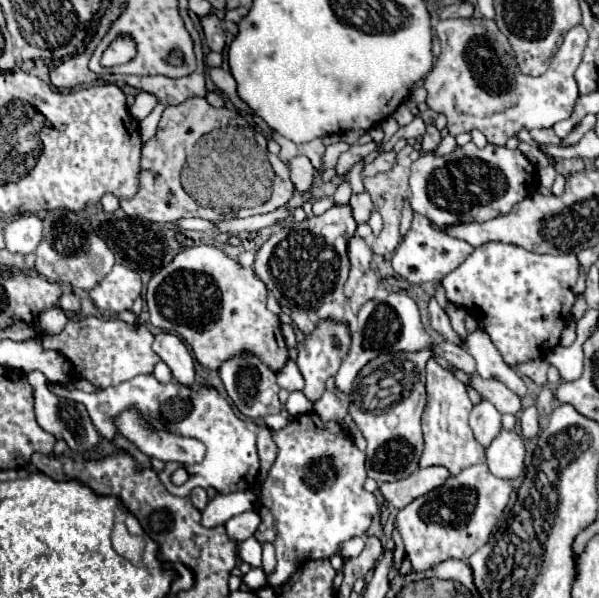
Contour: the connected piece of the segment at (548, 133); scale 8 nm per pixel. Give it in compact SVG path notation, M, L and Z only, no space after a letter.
M553 128L533 129L530 132L532 139L538 144L560 146L561 139L556 136Z

